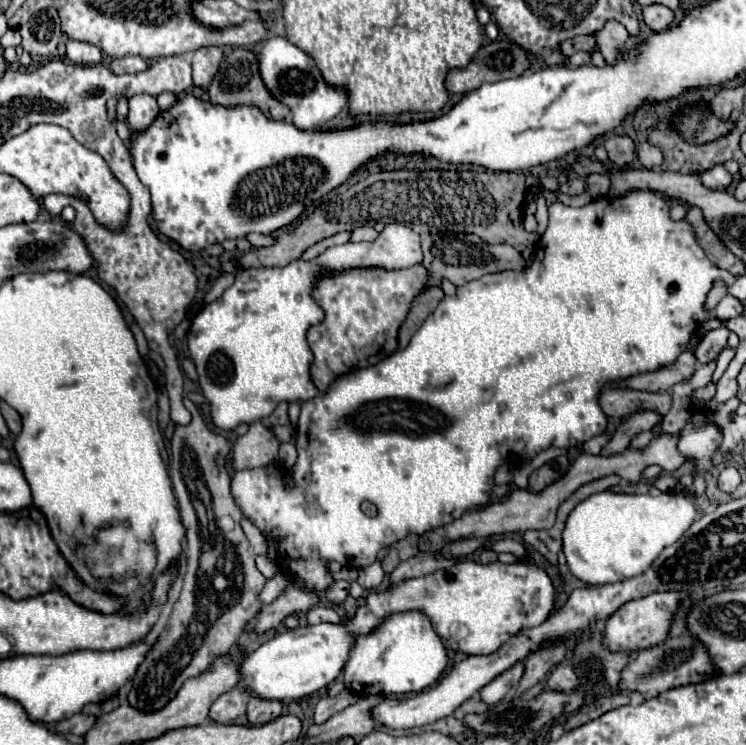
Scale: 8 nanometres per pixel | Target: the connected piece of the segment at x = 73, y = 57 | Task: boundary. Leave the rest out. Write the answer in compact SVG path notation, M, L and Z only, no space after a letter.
M72 39L66 41L66 57L74 65L96 65L102 61L102 53L100 49L96 49L96 45L88 45Z

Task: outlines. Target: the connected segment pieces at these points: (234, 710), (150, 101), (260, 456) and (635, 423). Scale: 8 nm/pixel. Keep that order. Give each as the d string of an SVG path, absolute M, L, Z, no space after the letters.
M234 687L226 693L222 693L210 707L210 719L216 723L228 723L234 721L236 717L246 713L246 703L248 703L248 693L244 689Z
M130 97L130 115L128 115L128 125L132 129L132 133L140 133L146 131L156 117L160 115L158 103L154 97Z
M254 421L248 433L234 441L234 447L232 447L234 471L266 467L266 465L276 463L278 445L280 441L274 437L274 433L268 431L262 421Z
M638 411L632 417L628 417L612 435L612 441L602 449L602 455L608 453L608 449L626 449L630 439L640 433L652 429L656 423L662 421L662 415L658 411Z

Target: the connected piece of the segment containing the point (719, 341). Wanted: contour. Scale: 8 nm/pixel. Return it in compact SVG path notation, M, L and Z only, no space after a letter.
M722 325L722 327L718 327L718 329L714 329L714 331L708 331L706 335L704 335L704 339L698 343L698 347L696 347L696 357L698 357L698 361L700 363L710 363L710 361L714 361L718 355L720 355L720 351L726 347L726 341L728 341L728 335L730 335L730 331Z

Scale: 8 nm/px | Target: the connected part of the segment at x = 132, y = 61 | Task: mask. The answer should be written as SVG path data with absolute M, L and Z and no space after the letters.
M122 57L122 59L114 59L112 65L110 65L110 69L116 75L126 75L126 73L132 75L132 73L146 71L148 69L148 63L142 57Z

